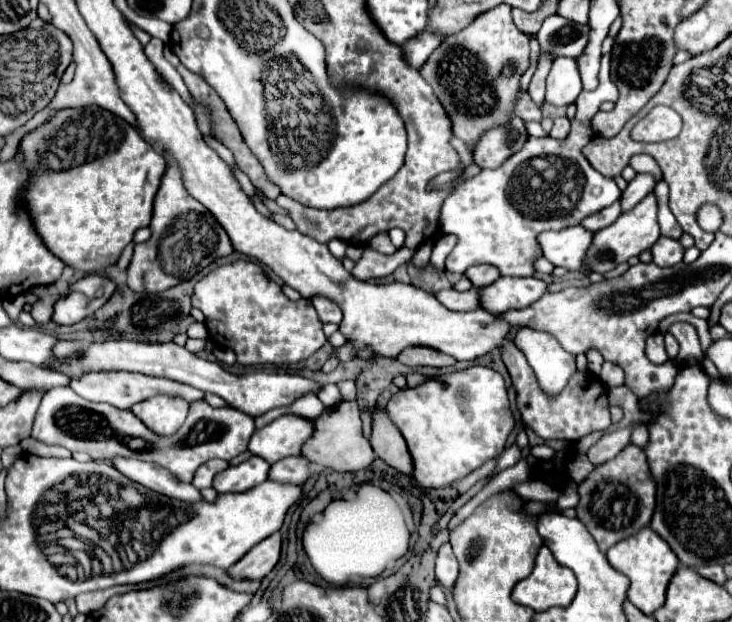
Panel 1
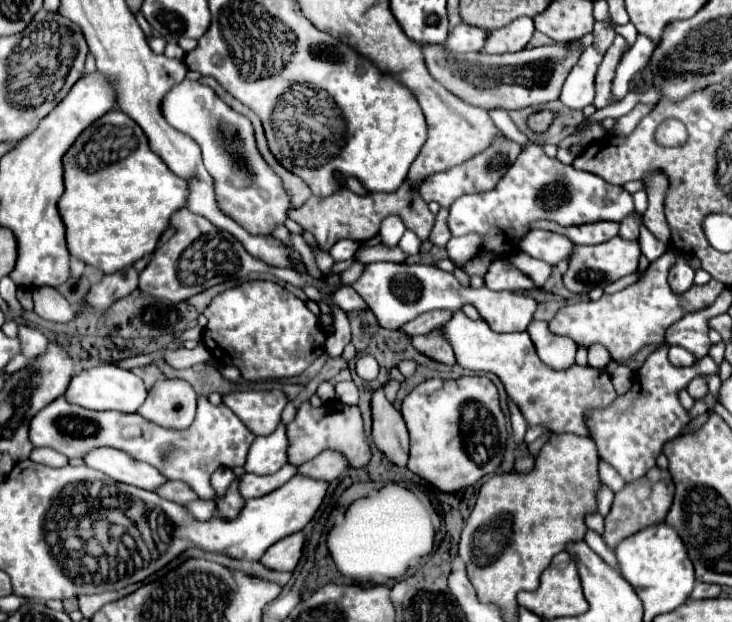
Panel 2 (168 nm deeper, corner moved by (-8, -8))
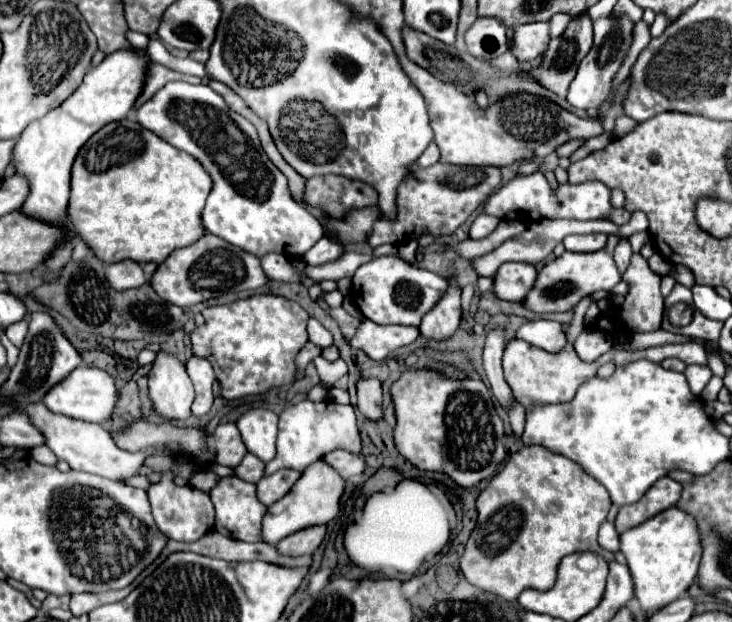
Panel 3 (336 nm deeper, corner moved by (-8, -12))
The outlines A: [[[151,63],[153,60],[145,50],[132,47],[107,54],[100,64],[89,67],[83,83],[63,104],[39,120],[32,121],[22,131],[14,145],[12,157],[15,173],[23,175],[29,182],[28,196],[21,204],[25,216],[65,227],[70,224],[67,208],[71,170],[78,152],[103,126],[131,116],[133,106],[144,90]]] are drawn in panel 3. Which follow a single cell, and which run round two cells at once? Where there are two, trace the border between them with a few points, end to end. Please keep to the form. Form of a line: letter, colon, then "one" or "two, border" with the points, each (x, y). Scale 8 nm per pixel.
A: one

